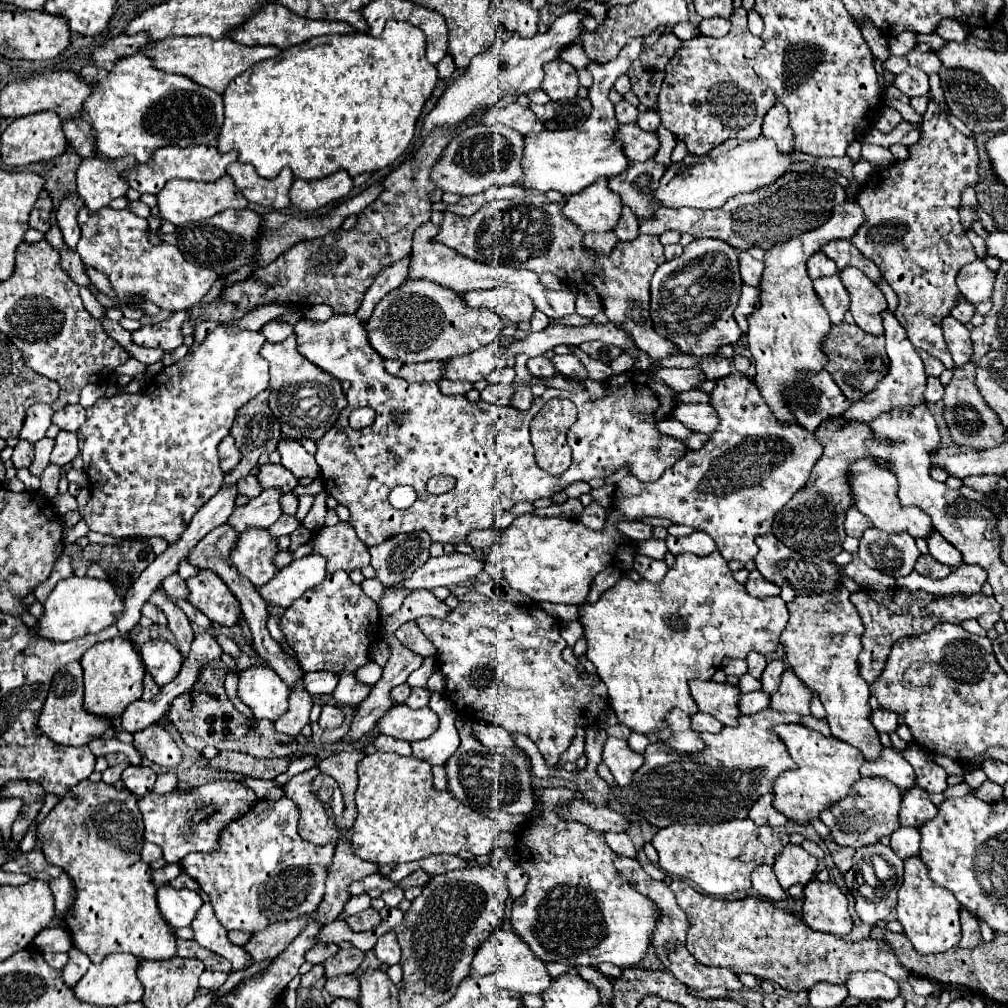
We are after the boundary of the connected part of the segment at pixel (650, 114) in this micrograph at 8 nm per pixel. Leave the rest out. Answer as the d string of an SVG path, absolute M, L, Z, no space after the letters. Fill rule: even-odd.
M648 110L648 112L644 112L644 114L638 116L636 124L640 124L640 128L644 128L644 130L654 132L660 126L660 116L654 110Z

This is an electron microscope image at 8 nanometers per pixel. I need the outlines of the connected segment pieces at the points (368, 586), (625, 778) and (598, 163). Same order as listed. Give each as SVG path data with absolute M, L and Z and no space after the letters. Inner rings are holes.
M376 578L374 580L364 580L362 582L362 590L372 598L372 600L380 600L380 594L384 592L384 588L380 586L380 582L376 582Z
M608 738L606 744L604 744L602 760L610 768L610 772L614 774L616 782L620 786L628 786L632 782L634 772L642 766L644 756L638 754L638 752L632 752L628 748L626 740L622 740L622 738Z
M636 38L636 42L628 42L624 50L620 50L620 56L606 64L590 64L588 70L594 76L594 84L588 92L592 100L592 114L590 118L570 130L554 130L554 132L540 132L540 134L528 134L526 136L526 152L524 152L524 178L522 186L528 190L558 190L562 194L578 194L580 190L594 184L598 178L614 178L628 170L630 160L624 154L622 142L616 138L618 120L614 118L614 106L608 100L608 92L612 90L614 80L620 74L626 74L630 64L636 60L636 56L642 52L642 40Z

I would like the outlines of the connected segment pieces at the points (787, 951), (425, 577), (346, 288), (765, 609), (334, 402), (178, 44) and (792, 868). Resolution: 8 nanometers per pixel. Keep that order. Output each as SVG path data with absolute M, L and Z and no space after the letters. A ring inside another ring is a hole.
M674 880L670 888L690 922L686 948L704 966L722 966L734 974L750 972L792 992L810 990L816 982L844 984L848 974L860 970L878 970L896 982L906 982L908 978L908 972L900 968L894 950L882 940L850 942L820 934L796 916L754 896L744 900L720 900L696 892L682 880Z
M448 554L448 556L438 556L430 558L424 566L420 566L412 578L400 582L402 588L418 590L426 588L432 590L436 586L446 586L446 588L456 588L468 580L474 580L484 568L484 562L468 556L468 554Z
M486 108L470 116L464 124L458 124L456 128L432 130L424 138L418 152L384 178L382 194L358 214L358 222L352 230L340 228L328 232L324 238L316 238L308 242L304 240L294 244L276 262L262 266L256 272L252 272L248 278L226 286L218 298L222 302L234 304L236 310L248 314L266 304L296 304L296 292L298 292L310 304L328 304L336 314L354 314L360 308L362 298L366 290L372 286L376 274L384 266L410 254L414 230L430 220L432 214L430 192L436 190L430 170L440 162L444 148L464 128L480 124L488 112L490 110Z
M718 550L708 556L682 554L676 556L676 564L668 570L664 582L634 582L624 576L608 588L596 604L582 604L578 608L588 642L586 656L608 686L608 700L620 724L656 742L666 742L674 736L666 722L670 710L680 708L686 714L698 714L698 706L688 686L690 680L710 680L712 674L722 668L724 658L745 659L750 651L762 650L762 654L768 654L776 650L780 634L788 622L786 602L780 596L768 600L752 598L732 574L734 572Z
M294 334L278 344L266 342L260 354L270 364L270 386L268 388L272 390L272 394L268 398L268 404L272 412L276 414L276 420L280 422L282 432L288 438L296 438L296 440L322 438L336 424L338 414L346 408L346 396L342 392L340 380L336 380L334 376L318 368L316 364L306 360L296 348ZM306 382L314 382L314 384L306 384Z
M178 36L178 38L168 38L162 40L158 44L152 44L148 50L142 50L146 56L152 56L156 68L164 70L164 72L172 72L172 74L182 74L188 76L190 80L198 82L200 86L212 88L218 94L224 94L226 86L240 76L242 72L246 72L248 68L252 68L254 64L268 60L268 58L276 58L280 54L278 46L244 46L240 42L234 40L214 40L214 38L188 38L188 36Z
M788 844L774 862L774 872L780 880L780 886L788 890L794 884L806 884L814 878L818 860L812 858L802 846Z

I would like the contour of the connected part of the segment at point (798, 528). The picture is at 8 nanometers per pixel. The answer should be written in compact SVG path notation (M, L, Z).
M828 418L816 428L814 434L822 442L824 454L812 468L810 478L802 486L802 490L798 490L792 496L792 502L788 502L788 506L784 506L784 510L780 510L780 514L776 516L772 534L788 548L802 554L804 558L818 556L822 560L834 560L834 556L842 552L842 542L846 538L844 530L846 510L854 506L854 496L850 488L852 464L860 458L876 462L876 466L880 468L888 468L888 464L884 464L884 460L876 460L868 452L866 440L872 440L874 436L870 424L862 422L862 428L848 428L844 422L840 422L840 418Z

